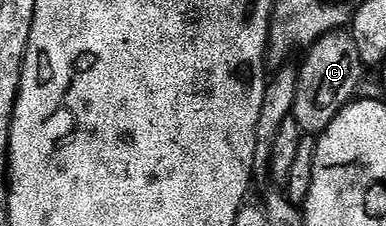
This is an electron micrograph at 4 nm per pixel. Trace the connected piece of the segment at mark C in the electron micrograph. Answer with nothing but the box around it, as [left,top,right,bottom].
[292,31,366,135]

